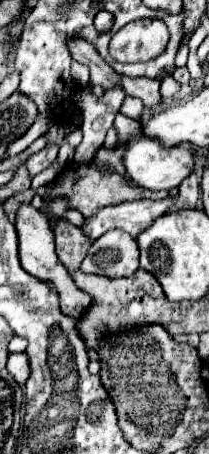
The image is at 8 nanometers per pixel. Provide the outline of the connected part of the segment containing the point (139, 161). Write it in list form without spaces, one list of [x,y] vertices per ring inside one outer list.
[[[123,113],[115,117],[115,129],[117,129],[117,147],[123,147],[123,165],[129,175],[129,179],[145,189],[173,189],[179,187],[181,181],[191,173],[193,169],[193,155],[191,151],[183,147],[163,147],[163,143],[157,143],[157,139],[143,137],[141,123],[137,119],[129,119]]]

